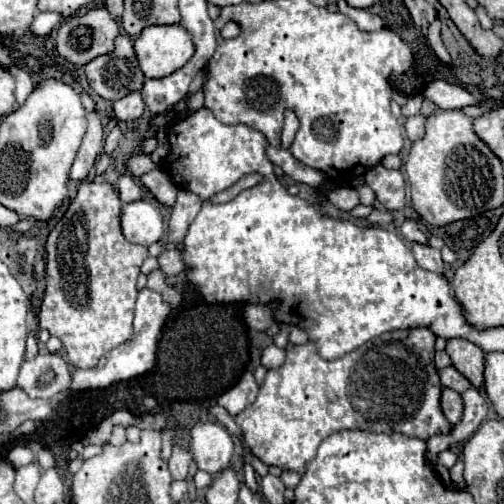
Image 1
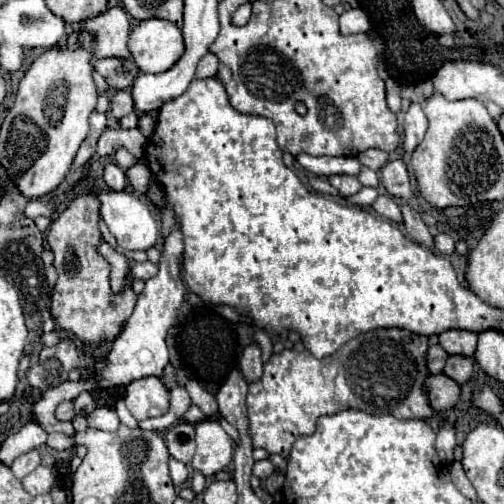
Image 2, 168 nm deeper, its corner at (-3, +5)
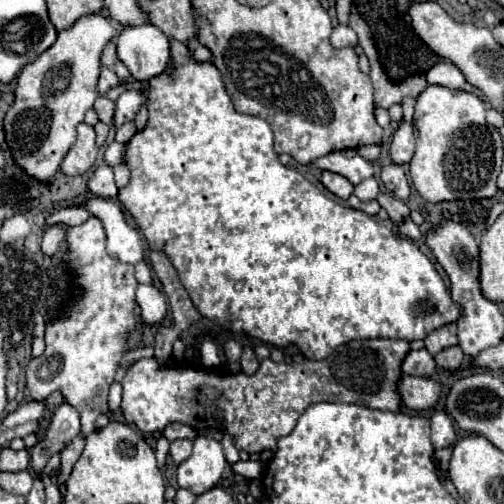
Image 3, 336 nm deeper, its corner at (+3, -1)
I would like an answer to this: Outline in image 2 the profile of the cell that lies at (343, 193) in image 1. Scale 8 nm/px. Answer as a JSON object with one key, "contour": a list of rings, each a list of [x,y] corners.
{"contour":[[[331,176],[329,182],[341,192],[341,196],[353,196],[361,190],[361,182],[355,176]]]}

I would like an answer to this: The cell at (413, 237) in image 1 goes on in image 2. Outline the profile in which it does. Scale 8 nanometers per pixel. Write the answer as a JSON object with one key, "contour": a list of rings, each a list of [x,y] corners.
{"contour":[[[379,196],[379,198],[375,200],[375,204],[373,204],[373,210],[375,210],[377,214],[381,214],[383,218],[393,220],[393,222],[397,222],[397,224],[403,222],[403,214],[401,214],[399,206],[395,204],[395,200],[393,200],[391,196]]]}

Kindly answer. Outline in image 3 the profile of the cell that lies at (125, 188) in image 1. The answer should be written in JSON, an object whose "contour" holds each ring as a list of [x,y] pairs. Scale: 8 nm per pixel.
{"contour":[[[107,164],[95,168],[95,172],[87,180],[87,188],[93,196],[117,200],[117,186],[113,180],[113,170]]]}

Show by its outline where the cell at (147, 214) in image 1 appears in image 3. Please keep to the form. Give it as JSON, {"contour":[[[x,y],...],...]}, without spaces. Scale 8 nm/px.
{"contour":[[[91,198],[83,204],[93,216],[97,216],[107,232],[107,252],[125,264],[137,264],[143,260],[143,240],[125,222],[125,216],[117,202],[107,198]]]}

